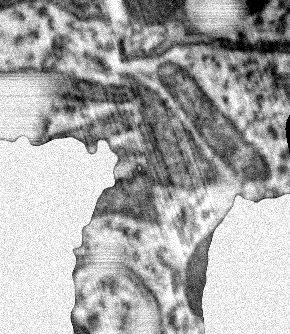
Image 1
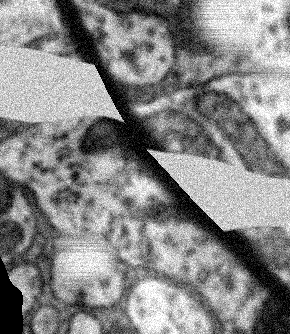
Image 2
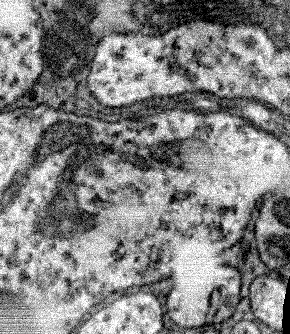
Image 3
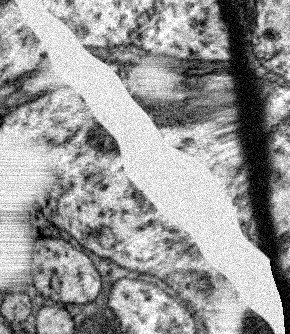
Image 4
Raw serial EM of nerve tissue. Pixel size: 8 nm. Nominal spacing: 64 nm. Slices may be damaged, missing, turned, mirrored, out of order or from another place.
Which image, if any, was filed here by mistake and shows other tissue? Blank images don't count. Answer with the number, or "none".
none

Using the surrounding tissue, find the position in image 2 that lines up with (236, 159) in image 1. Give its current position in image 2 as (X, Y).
(267, 247)

